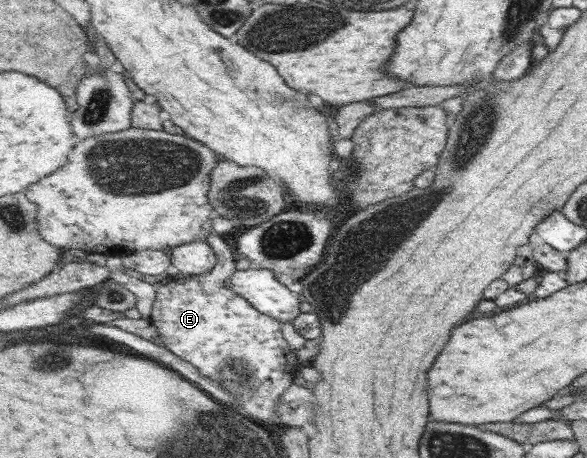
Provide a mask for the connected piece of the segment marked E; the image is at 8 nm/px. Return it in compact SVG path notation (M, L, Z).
M214 233L206 237L208 245L218 255L218 263L212 271L200 276L184 275L179 280L159 284L150 321L157 327L159 338L176 355L197 367L202 375L214 379L235 397L235 408L261 423L282 424L279 421L279 403L287 389L294 385L300 363L296 350L290 349L282 335L282 323L272 316L258 311L245 297L230 286L229 279L238 271L230 243L224 235Z

